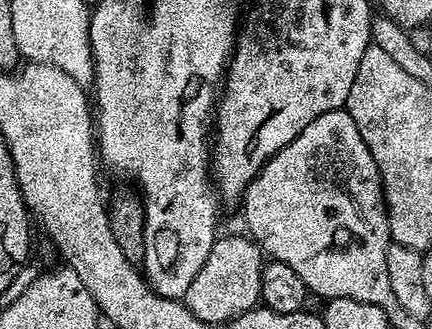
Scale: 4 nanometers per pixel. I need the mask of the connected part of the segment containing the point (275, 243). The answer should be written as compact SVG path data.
M348 111L327 112L322 118L314 118L302 134L264 163L244 192L242 203L247 231L271 259L290 266L309 293L373 302L383 301L383 296L390 293L390 278L384 274L390 237L380 171Z

